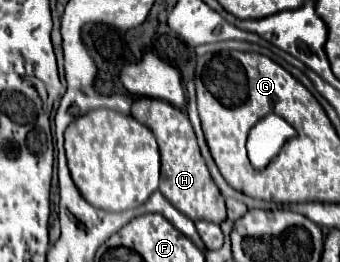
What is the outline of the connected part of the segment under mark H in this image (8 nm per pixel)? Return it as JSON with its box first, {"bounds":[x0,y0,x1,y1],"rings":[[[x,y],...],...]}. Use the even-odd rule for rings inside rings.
{"bounds":[131,98,225,224],"rings":[[[135,98],[131,114],[135,120],[145,124],[157,138],[159,150],[161,150],[161,186],[159,190],[163,196],[175,204],[185,216],[191,220],[209,220],[221,224],[225,214],[225,198],[221,196],[217,184],[211,180],[211,174],[207,170],[207,164],[199,152],[199,144],[193,132],[193,126],[179,108],[167,104],[165,100],[155,98]]]}

